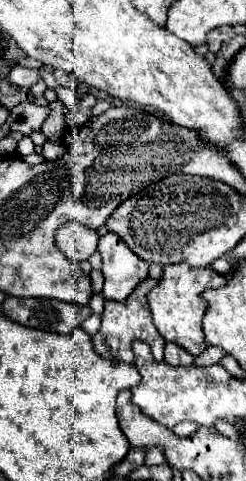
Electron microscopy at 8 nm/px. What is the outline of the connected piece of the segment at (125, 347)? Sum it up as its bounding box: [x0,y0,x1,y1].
[93,279,165,363]

